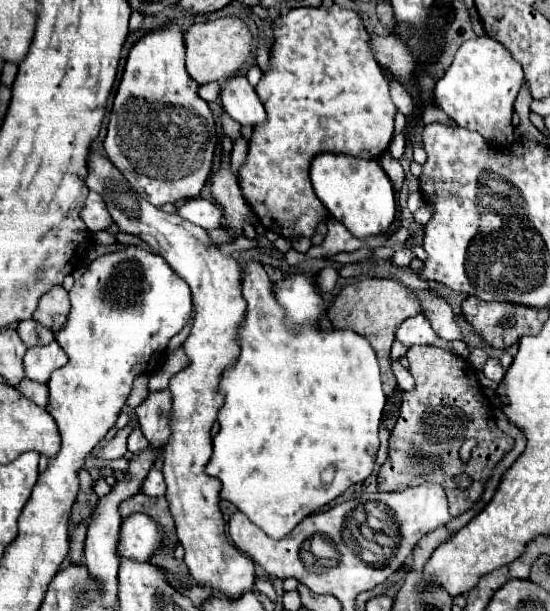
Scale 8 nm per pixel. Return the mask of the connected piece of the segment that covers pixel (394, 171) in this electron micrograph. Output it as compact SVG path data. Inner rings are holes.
M384 154L378 162L380 162L380 166L384 168L384 172L388 174L388 178L392 180L395 190L400 191L402 188L402 182L404 182L404 172L402 172L400 162L394 160L390 154Z

